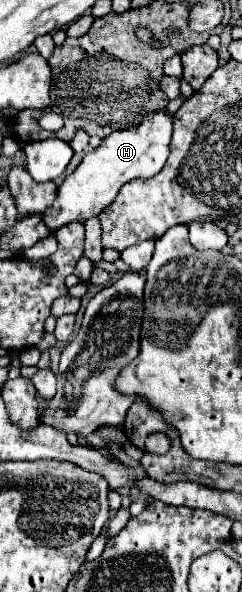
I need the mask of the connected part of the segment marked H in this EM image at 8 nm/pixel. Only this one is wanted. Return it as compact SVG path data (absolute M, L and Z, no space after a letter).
M166 110L150 112L138 126L112 132L102 140L98 148L88 152L84 160L78 164L78 168L66 176L62 186L56 192L56 200L46 212L42 212L44 224L58 232L62 226L80 222L84 224L88 218L100 216L102 210L106 210L114 198L118 196L120 188L130 180L148 180L154 176L168 158L168 144L172 136L172 122L174 114Z

